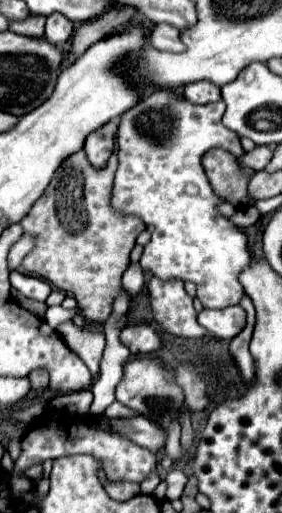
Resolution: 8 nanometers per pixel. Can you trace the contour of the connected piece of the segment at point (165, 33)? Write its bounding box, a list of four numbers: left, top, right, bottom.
[151,24,185,52]

